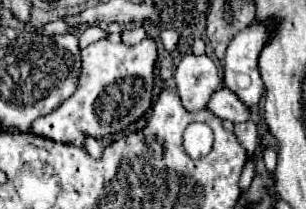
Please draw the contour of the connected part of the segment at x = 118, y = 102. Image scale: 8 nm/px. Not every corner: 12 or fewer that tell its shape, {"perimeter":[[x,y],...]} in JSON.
{"perimeter":[[98,40],[30,132],[84,148],[152,106],[158,46]]}

